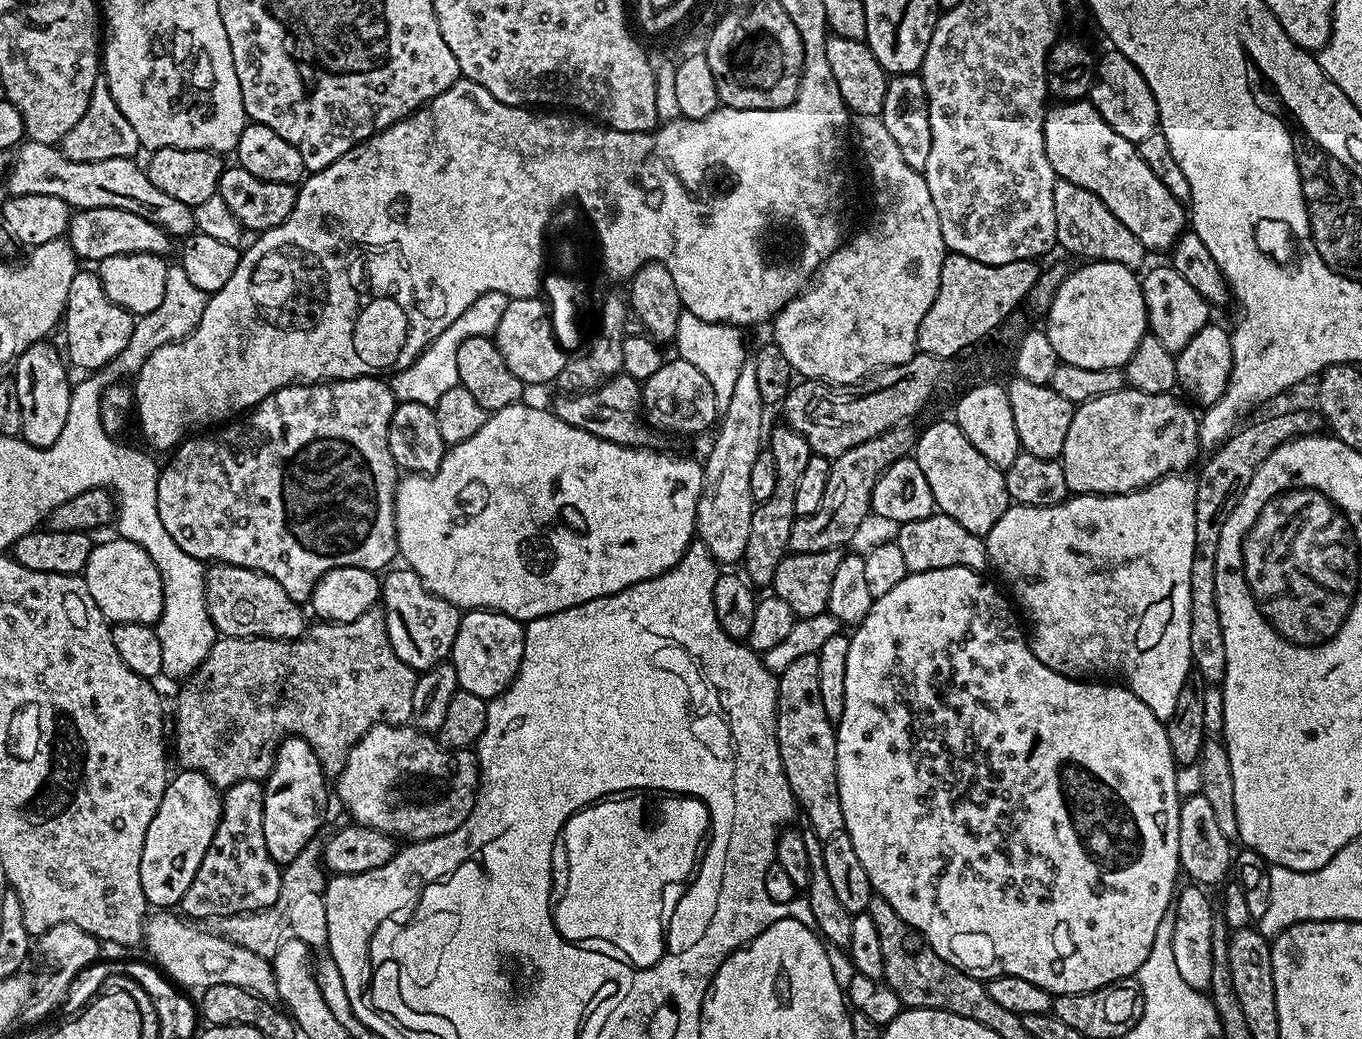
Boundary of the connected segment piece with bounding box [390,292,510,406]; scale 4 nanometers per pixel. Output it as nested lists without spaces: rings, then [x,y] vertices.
[[[487,292],[478,298],[478,302],[473,302],[471,306],[466,306],[433,344],[428,345],[428,349],[418,357],[413,364],[406,366],[406,370],[395,373],[391,377],[392,393],[398,402],[422,402],[423,404],[435,405],[442,394],[447,394],[450,390],[460,387],[458,378],[458,346],[466,342],[466,338],[478,338],[479,336],[495,337],[498,330],[498,322],[502,322],[502,314],[506,314],[506,306],[510,297],[497,292]]]

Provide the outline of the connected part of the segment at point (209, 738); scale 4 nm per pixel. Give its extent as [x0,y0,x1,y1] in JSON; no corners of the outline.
[174,607,417,790]

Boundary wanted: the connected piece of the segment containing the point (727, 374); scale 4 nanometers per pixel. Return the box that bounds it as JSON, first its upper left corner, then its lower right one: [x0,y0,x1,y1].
[674,311,746,410]

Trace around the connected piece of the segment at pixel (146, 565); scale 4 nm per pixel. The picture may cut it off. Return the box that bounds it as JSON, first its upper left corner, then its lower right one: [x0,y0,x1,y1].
[82,538,164,626]

